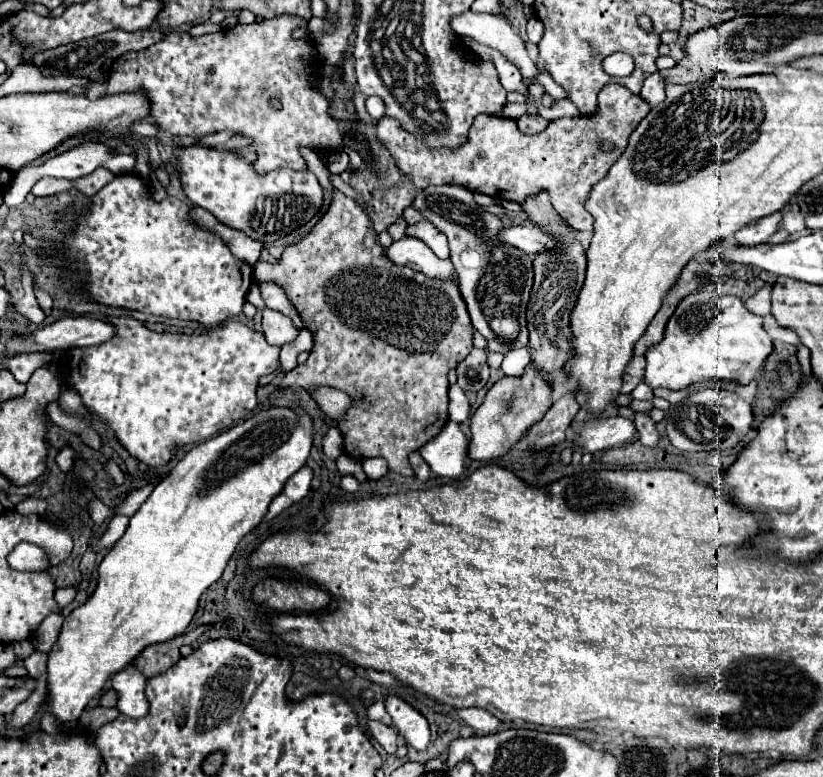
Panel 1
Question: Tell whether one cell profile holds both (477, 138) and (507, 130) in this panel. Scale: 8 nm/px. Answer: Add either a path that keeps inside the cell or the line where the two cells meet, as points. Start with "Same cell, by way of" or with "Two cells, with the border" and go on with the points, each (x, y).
Same cell, by way of (492, 129)

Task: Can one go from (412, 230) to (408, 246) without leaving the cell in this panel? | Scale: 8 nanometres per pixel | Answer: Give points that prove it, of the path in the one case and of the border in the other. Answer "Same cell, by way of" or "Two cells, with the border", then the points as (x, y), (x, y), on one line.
Two cells, with the border (404, 236), (420, 239), (431, 248), (431, 251), (439, 259), (450, 260)

